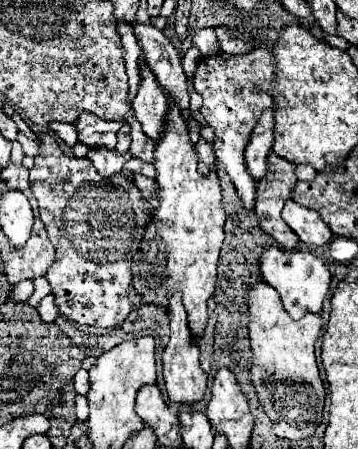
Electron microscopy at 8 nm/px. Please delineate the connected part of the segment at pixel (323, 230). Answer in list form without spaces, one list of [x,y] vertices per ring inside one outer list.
[[[289,200],[285,204],[283,220],[299,236],[299,240],[305,242],[305,244],[323,246],[323,244],[327,244],[333,238],[333,232],[321,220],[317,210],[309,210],[309,208],[293,202],[293,200]]]

